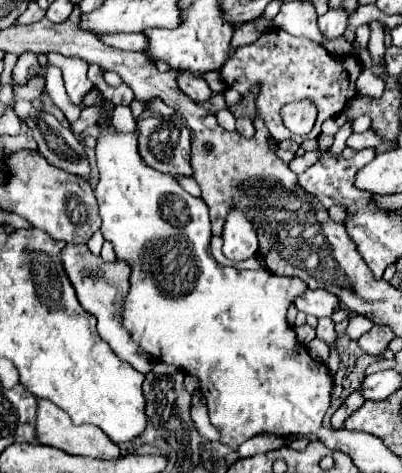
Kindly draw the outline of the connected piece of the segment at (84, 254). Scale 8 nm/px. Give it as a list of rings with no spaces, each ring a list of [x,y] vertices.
[[[67,244],[61,250],[61,262],[63,262],[63,268],[65,268],[69,280],[73,282],[73,288],[77,292],[81,306],[97,318],[97,330],[99,330],[101,338],[109,342],[109,346],[121,360],[129,362],[133,368],[137,368],[143,374],[151,372],[155,360],[145,350],[141,350],[137,346],[137,342],[133,342],[129,330],[123,326],[121,308],[123,308],[125,296],[129,292],[129,276],[131,276],[129,264],[119,258],[115,262],[105,262],[101,256],[95,256],[87,248],[87,244]]]

